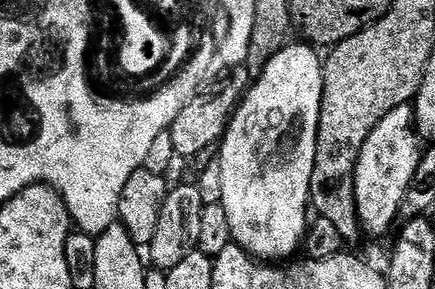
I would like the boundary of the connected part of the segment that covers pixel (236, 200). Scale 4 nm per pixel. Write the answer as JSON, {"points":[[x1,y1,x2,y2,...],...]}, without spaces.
{"points":[[289,43,280,52,274,54,263,70,255,77,256,85,243,93,242,99,228,122,228,130,218,145,218,159,222,166,222,198,221,206,226,210,226,218,230,218,230,234,239,248,245,250,261,262,284,262,295,257,301,251,304,237,308,235,310,223,310,201,312,199,312,176,316,173,316,147,318,146,318,130,322,114,322,98,324,97,324,65,322,56,311,43]]}

